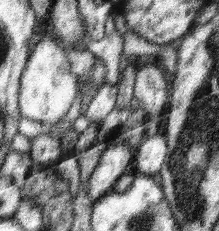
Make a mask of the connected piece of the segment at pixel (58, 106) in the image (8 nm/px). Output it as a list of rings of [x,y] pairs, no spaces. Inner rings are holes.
[[[44,34],[36,44],[35,50],[26,64],[24,75],[21,76],[20,109],[22,118],[42,123],[58,123],[68,115],[69,109],[75,103],[77,96],[78,83],[76,83],[76,77],[70,73],[70,63],[66,59],[64,49],[52,41],[52,36]]]

